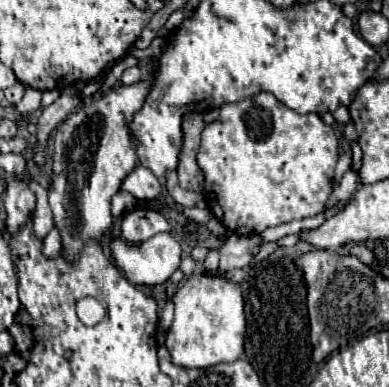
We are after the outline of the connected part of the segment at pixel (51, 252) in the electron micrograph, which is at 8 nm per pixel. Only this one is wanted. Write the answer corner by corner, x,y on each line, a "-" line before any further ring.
53,227
43,240
42,252
47,259
55,258
62,248
59,231

